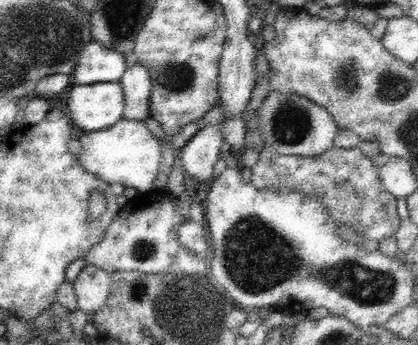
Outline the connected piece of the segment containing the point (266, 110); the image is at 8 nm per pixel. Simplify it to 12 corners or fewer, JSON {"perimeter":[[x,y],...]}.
{"perimeter":[[271,87],[257,113],[278,155],[328,151],[339,127],[323,107]]}

